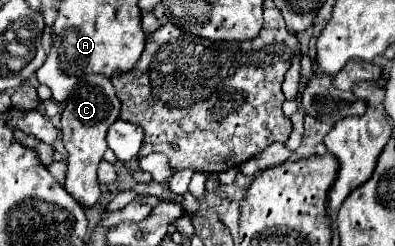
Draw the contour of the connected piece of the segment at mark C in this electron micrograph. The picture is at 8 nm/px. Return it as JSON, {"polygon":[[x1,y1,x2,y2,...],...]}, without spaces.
{"polygon":[[88,75,80,79,80,83,72,89,70,97,64,103,62,117,60,117,60,135,62,135,64,149,68,151,68,159,66,159,68,171,66,171,64,187,84,207,92,207,100,199,96,169,98,163,102,161,104,151,108,149,106,131,118,119,118,113,120,113,120,101,106,75]]}

